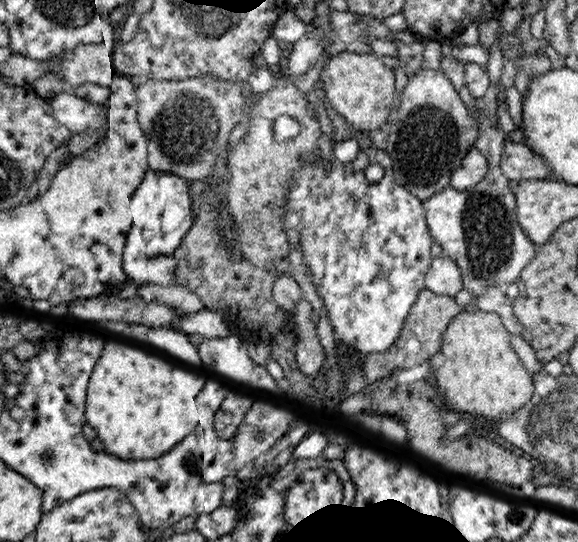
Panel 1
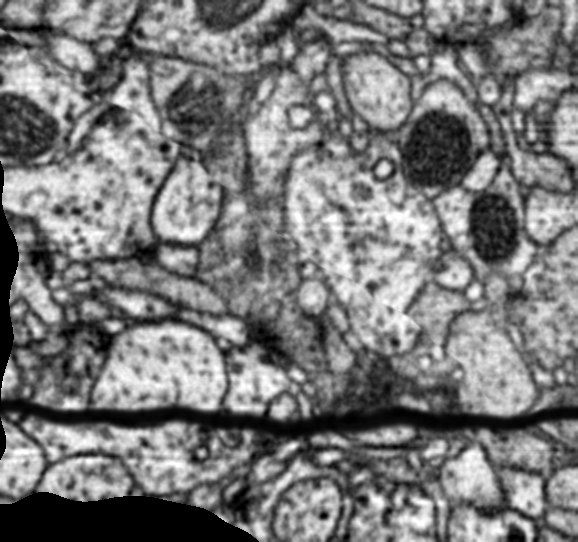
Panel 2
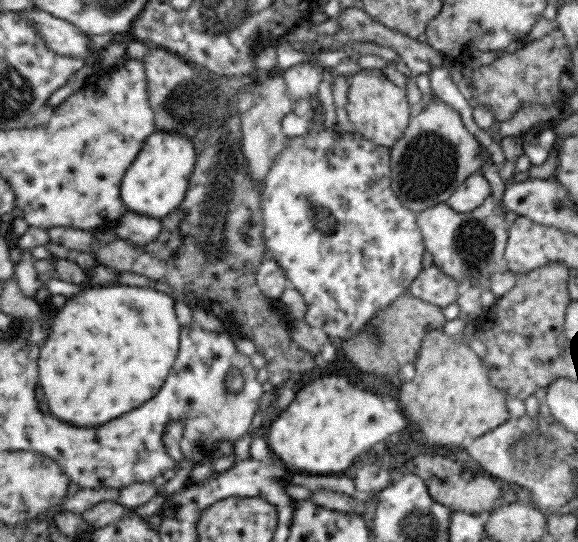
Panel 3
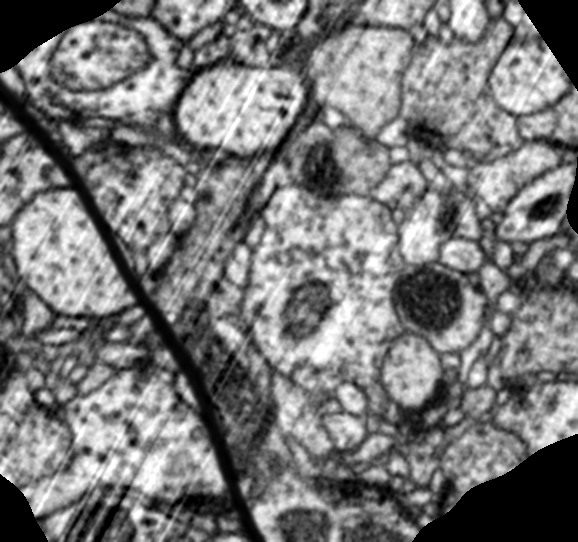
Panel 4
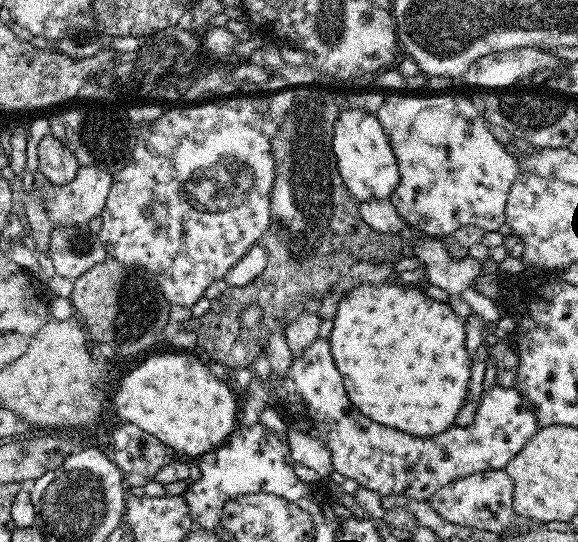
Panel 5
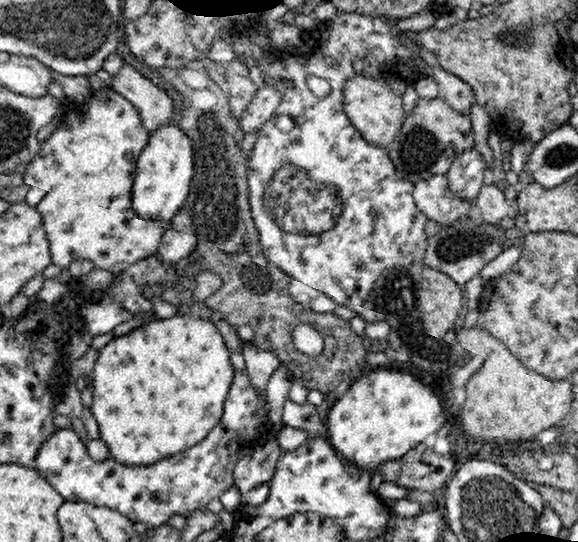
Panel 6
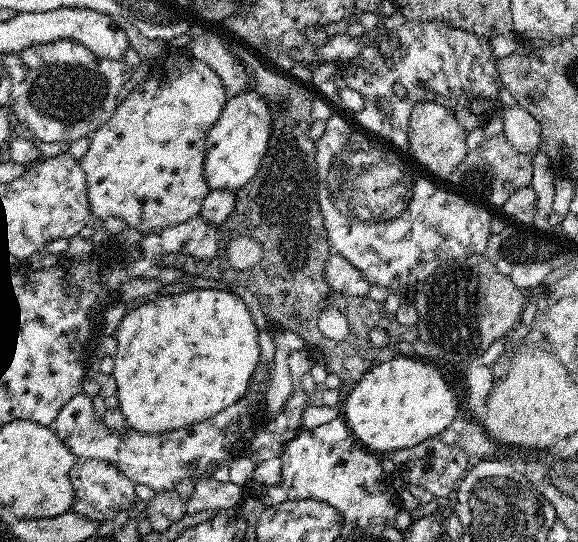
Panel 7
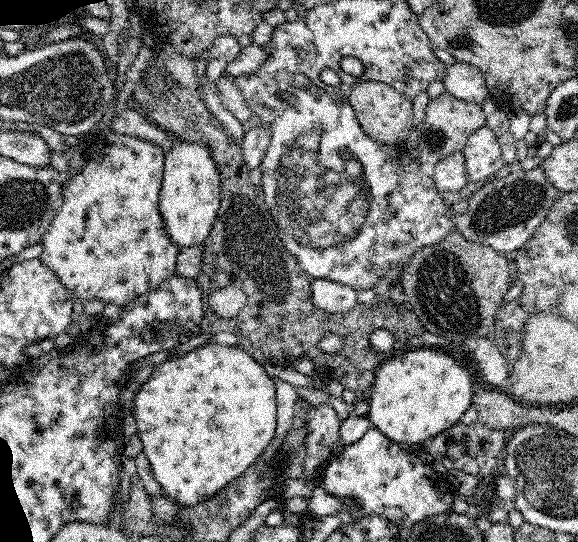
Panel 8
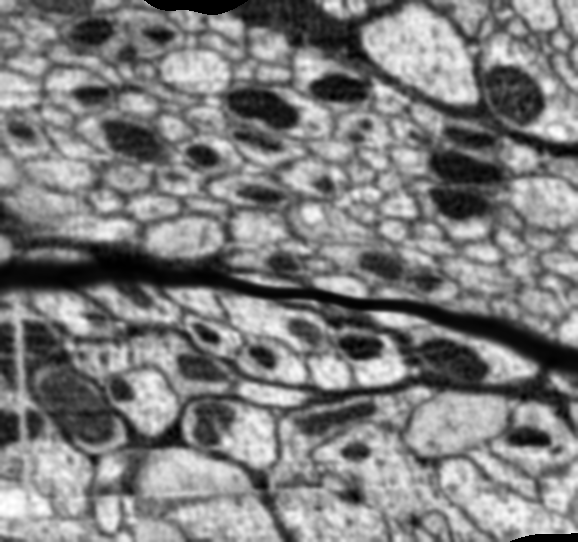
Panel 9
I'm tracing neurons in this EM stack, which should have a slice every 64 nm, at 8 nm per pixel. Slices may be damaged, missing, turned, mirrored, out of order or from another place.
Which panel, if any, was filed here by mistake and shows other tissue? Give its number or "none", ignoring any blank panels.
9

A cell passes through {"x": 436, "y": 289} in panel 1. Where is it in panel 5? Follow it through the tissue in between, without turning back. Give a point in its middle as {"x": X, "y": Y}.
{"x": 74, "y": 250}

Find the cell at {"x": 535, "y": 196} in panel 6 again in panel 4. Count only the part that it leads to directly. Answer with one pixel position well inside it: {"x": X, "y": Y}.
{"x": 496, "y": 183}

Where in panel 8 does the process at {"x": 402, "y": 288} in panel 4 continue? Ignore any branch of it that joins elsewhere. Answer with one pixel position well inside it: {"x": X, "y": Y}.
{"x": 449, "y": 122}

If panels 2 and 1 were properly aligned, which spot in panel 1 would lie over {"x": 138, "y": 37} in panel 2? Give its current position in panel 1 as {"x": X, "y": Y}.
{"x": 120, "y": 61}

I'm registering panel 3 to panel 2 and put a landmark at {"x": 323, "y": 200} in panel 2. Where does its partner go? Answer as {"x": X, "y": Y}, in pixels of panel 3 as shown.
{"x": 308, "y": 208}

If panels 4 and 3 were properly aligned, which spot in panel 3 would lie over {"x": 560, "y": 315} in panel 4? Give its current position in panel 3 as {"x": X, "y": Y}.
{"x": 536, "y": 100}

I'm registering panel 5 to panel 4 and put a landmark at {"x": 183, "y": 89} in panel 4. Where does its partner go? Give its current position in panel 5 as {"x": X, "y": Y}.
{"x": 212, "y": 453}

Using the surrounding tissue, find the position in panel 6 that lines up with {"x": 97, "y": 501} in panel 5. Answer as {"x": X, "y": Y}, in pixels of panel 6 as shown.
{"x": 471, "y": 512}

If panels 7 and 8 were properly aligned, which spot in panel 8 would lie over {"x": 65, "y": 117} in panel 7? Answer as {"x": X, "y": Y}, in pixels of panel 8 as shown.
{"x": 16, "y": 228}

